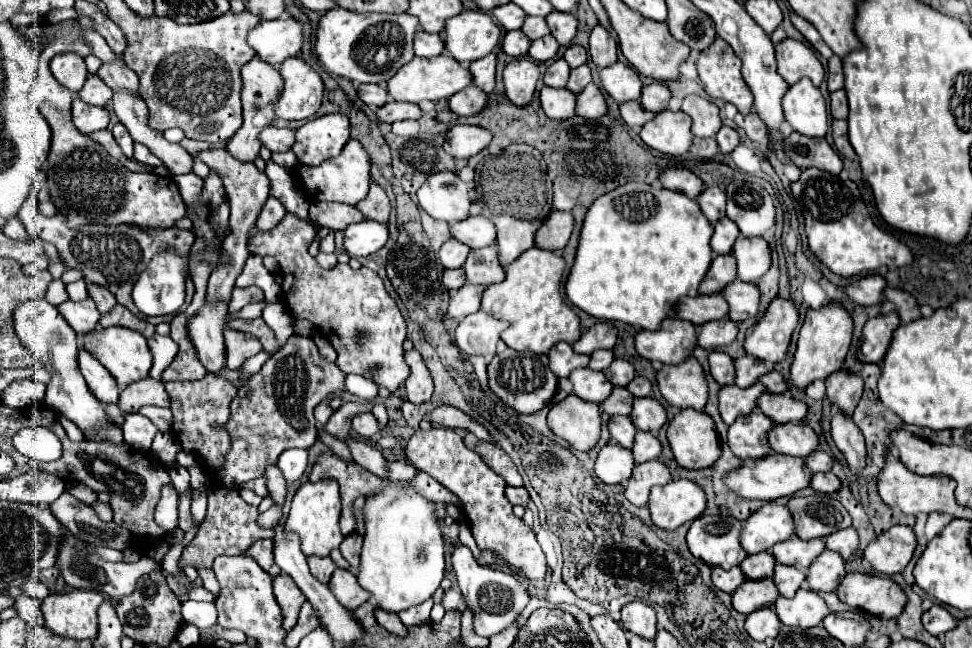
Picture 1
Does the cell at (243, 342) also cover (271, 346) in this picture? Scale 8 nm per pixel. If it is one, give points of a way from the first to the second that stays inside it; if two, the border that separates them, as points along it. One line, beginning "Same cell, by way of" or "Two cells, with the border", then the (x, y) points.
Two cells, with the border (228, 326), (231, 329), (234, 329), (235, 331), (250, 333), (251, 335), (253, 335), (253, 337), (256, 337), (261, 342), (263, 350)

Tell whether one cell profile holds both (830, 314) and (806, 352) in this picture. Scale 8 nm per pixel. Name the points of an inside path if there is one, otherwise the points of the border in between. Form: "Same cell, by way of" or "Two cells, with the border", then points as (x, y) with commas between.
Same cell, by way of (832, 326)

